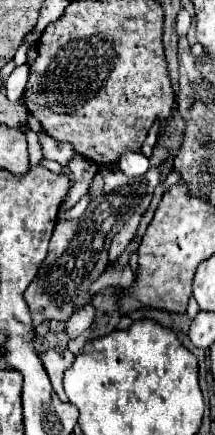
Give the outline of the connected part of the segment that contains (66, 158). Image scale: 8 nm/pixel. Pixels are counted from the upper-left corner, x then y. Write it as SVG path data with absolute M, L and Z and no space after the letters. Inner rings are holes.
M41 133L41 135L39 135L39 141L41 141L41 145L43 145L45 159L53 159L53 161L61 163L61 167L67 167L69 161L77 155L71 143L67 143L67 141L55 141L55 139L49 137L47 133Z

